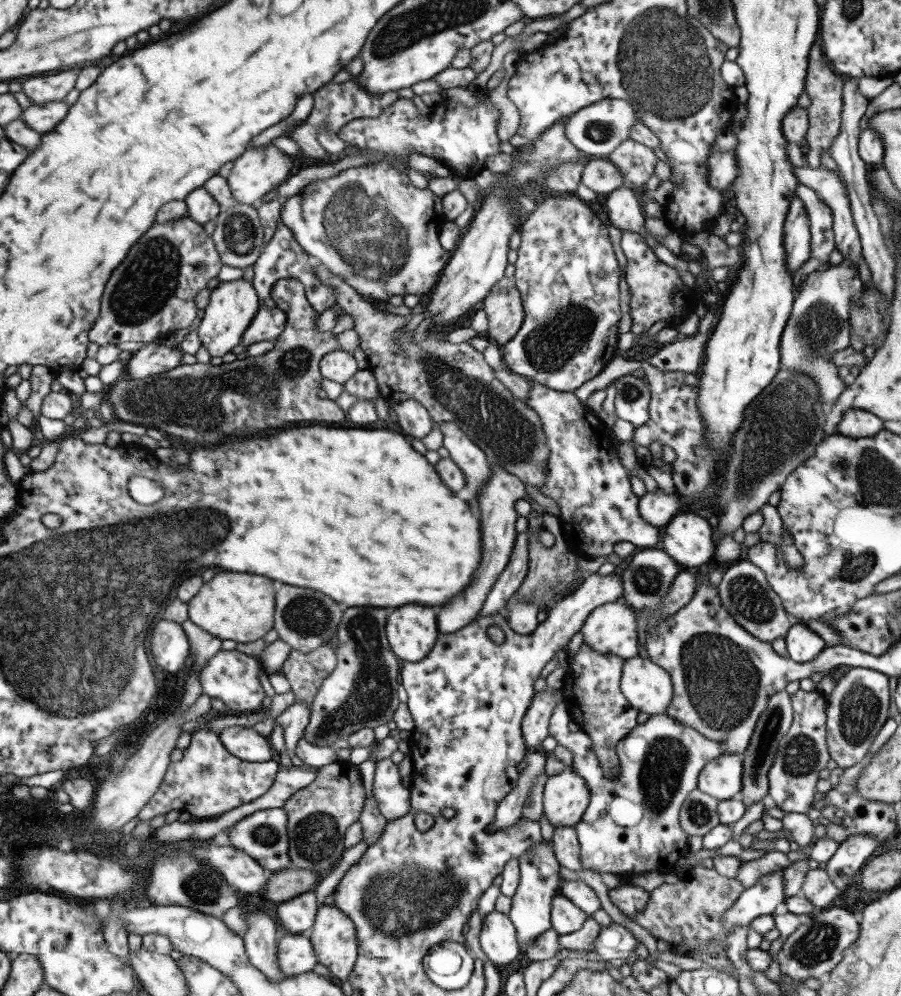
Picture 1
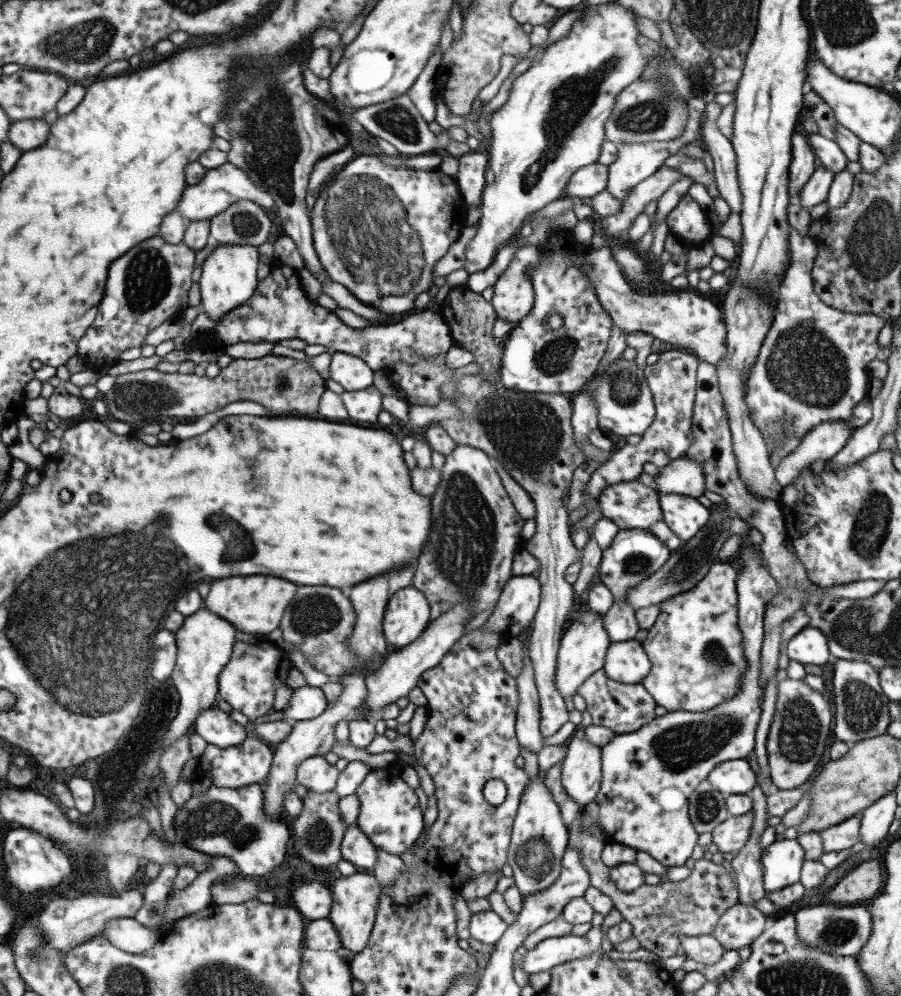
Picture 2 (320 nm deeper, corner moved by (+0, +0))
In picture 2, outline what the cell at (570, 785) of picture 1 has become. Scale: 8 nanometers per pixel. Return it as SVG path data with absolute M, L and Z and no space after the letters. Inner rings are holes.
M576 728L564 743L561 784L579 805L591 803L598 793L601 774L601 747L591 744L581 728Z

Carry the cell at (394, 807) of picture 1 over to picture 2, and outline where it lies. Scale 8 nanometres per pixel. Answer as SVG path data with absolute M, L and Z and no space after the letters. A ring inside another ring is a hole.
M380 768L370 769L354 793L359 803L357 827L376 848L399 857L423 834L422 812L417 796L400 776L386 774Z

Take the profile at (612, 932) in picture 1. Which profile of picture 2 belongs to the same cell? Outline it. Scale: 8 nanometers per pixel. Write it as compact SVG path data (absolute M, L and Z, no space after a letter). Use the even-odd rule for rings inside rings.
M592 926L585 935L565 935L545 938L538 942L532 950L522 957L519 968L530 977L537 972L545 972L563 961L587 956L595 951L602 951L601 931L599 926Z

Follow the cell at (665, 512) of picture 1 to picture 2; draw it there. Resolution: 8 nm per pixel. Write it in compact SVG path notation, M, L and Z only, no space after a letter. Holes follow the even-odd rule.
M683 455L682 457L673 459L669 464L661 466L658 469L658 475L653 476L654 483L656 484L657 494L680 494L690 496L691 498L697 498L703 495L704 488L704 476L702 473L701 463L691 460L689 457Z

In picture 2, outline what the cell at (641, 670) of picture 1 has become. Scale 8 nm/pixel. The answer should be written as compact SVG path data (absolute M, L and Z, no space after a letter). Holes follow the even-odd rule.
M635 639L610 642L603 662L601 669L607 678L621 684L641 684L651 670L641 643Z

